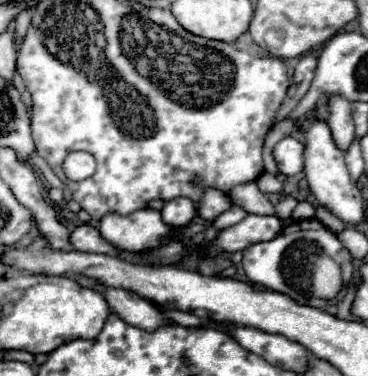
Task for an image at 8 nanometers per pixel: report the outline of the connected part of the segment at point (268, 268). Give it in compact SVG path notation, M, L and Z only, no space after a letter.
M310 218L310 220L290 222L288 226L284 226L280 230L280 234L276 238L268 240L268 242L256 242L256 244L248 246L244 250L244 260L242 260L242 266L246 270L248 280L254 282L254 284L262 284L264 288L270 288L274 292L288 294L296 302L306 304L308 298L310 298L310 292L308 292L308 268L310 268L310 262L316 256L316 250L306 250L306 246L312 246L312 244L318 244L320 250L324 254L328 254L334 262L338 262L342 270L350 272L352 256L348 254L348 250L344 250L338 236L330 228L326 228L320 220Z

